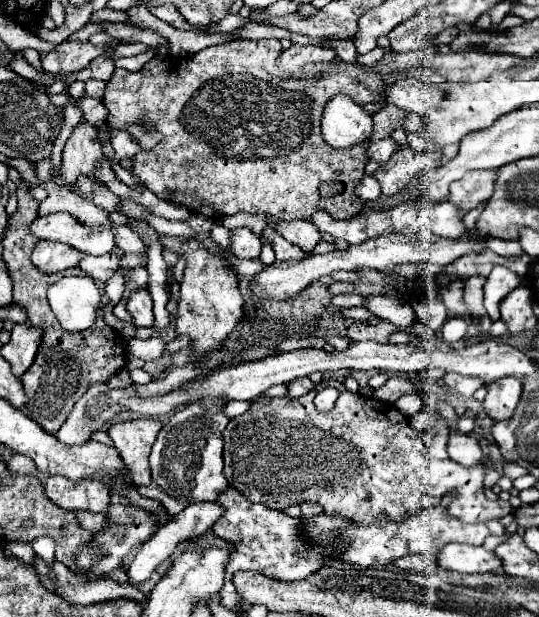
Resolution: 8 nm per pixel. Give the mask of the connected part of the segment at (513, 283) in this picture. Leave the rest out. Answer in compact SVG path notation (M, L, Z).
M494 265L492 273L488 275L486 285L484 285L484 307L492 321L496 321L500 317L498 303L504 299L504 295L508 295L512 289L516 289L520 285L520 281L522 281L522 277L512 273L508 267Z

